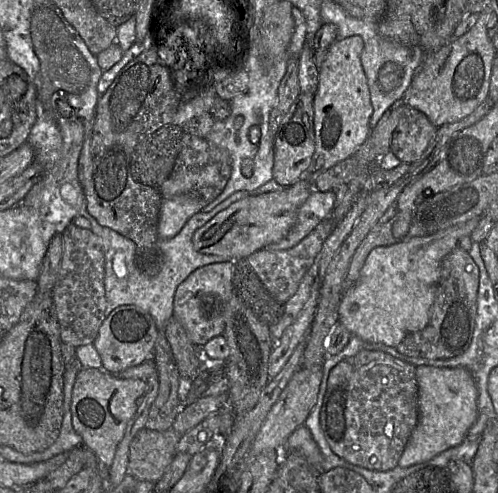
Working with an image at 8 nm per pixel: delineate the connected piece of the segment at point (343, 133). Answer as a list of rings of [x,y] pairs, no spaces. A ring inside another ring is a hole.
[[[360,36],[336,39],[328,48],[327,56],[318,69],[319,84],[313,105],[315,151],[303,177],[311,184],[322,172],[353,156],[370,138],[369,121],[373,114],[373,106],[361,63],[363,48],[364,41]]]

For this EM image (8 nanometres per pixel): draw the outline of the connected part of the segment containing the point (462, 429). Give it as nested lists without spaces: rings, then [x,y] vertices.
[[[416,368],[418,384],[418,423],[407,442],[399,464],[401,468],[425,463],[445,450],[460,445],[478,419],[478,389],[471,373],[466,368]]]

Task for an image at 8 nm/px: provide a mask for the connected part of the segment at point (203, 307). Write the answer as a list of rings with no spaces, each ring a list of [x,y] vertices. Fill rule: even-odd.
[[[229,261],[205,265],[192,272],[176,289],[173,317],[198,348],[224,332],[225,311],[233,296],[233,271],[234,263]]]

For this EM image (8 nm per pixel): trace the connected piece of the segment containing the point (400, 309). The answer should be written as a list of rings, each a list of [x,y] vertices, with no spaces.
[[[474,217],[429,236],[374,248],[361,269],[359,280],[340,300],[338,321],[365,342],[394,348],[407,335],[423,330],[430,320],[443,258],[458,246],[461,237],[471,235],[480,220],[481,217]]]

